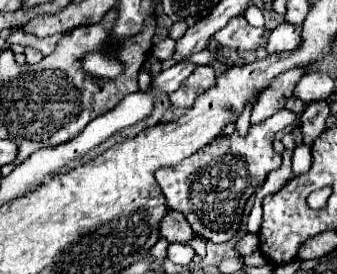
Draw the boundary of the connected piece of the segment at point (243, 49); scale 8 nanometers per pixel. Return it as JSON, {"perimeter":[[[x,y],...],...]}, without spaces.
{"perimeter":[[[236,16],[222,30],[218,30],[214,34],[214,40],[224,48],[232,48],[240,54],[246,54],[246,52],[254,52],[262,46],[264,32],[266,32],[264,28],[250,26],[244,16]]]}

